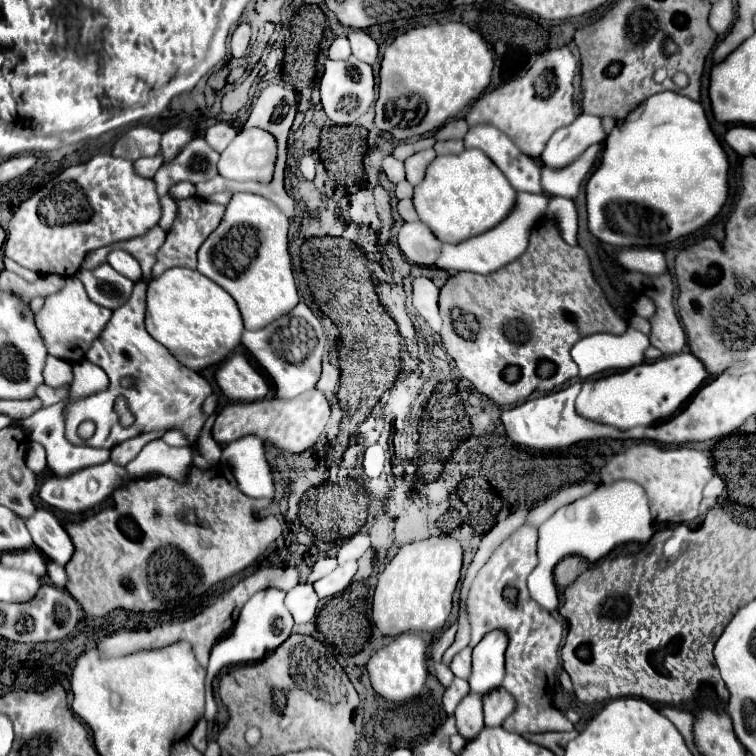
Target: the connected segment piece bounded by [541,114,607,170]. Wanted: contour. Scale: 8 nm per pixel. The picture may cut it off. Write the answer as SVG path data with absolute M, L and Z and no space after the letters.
M579 114L573 124L559 128L551 140L547 142L547 148L541 154L543 166L549 168L565 168L573 160L577 160L591 144L599 144L607 138L607 132L603 128L603 122L599 116L591 114Z

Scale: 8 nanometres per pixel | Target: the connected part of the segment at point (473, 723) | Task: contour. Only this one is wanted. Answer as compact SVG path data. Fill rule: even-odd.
M467 694L459 702L455 710L455 718L457 718L457 730L461 736L465 736L467 740L477 736L481 728L485 726L483 724L483 696Z

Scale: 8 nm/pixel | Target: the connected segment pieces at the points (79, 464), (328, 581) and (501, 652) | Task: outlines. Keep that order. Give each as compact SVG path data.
M59 402L59 404L53 404L53 406L41 408L33 416L17 422L29 436L29 440L39 442L47 450L47 468L51 470L51 474L69 476L69 474L73 474L77 470L107 462L109 460L109 450L97 450L97 448L89 448L89 446L71 446L71 442L65 440L65 436L63 436L63 412L61 412L63 406L65 404Z
M339 560L339 568L335 568L329 576L317 580L313 588L321 600L327 600L341 594L347 586L351 586L351 582L355 580L355 574L357 574L357 560L347 560L343 566Z
M489 632L473 650L473 674L469 678L471 692L487 694L501 686L505 676L507 632Z

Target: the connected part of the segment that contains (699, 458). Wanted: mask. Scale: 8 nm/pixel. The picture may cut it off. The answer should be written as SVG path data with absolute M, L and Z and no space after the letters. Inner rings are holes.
M635 444L627 452L613 456L601 468L601 482L611 484L615 480L633 480L641 484L649 496L651 514L663 524L685 524L699 516L699 504L703 500L705 484L715 476L713 460L695 448L659 448L655 444Z

